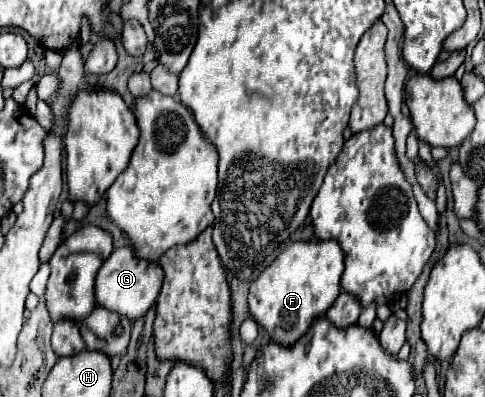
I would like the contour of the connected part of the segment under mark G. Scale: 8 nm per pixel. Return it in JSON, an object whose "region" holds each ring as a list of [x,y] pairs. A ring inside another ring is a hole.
{"region":[[[118,247],[96,275],[96,303],[128,319],[140,319],[154,305],[164,281],[164,271],[156,261],[136,257],[132,247]]]}

